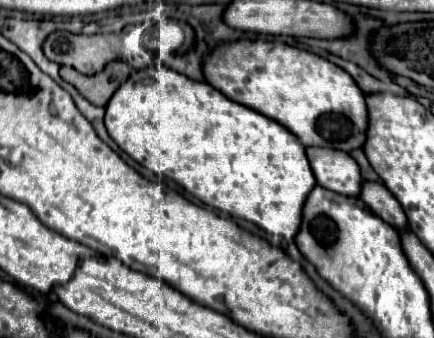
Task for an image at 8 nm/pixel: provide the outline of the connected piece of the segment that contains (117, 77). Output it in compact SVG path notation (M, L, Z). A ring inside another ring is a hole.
M123 61L109 63L101 73L97 73L93 77L81 75L81 73L69 69L69 67L61 67L61 77L67 83L75 85L75 89L97 107L105 107L109 103L113 93L125 81L127 73L129 73L129 67Z

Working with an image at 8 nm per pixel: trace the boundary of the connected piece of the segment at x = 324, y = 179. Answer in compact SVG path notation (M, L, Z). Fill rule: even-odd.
M307 149L307 157L321 187L345 197L361 195L363 177L351 155L337 153L335 149Z

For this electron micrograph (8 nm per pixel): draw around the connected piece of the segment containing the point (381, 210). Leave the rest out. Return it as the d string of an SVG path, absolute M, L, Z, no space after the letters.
M365 181L365 197L361 197L361 201L375 215L379 215L385 223L395 227L397 231L407 231L409 229L409 221L407 221L407 217L405 217L405 213L401 209L399 201L381 183Z

